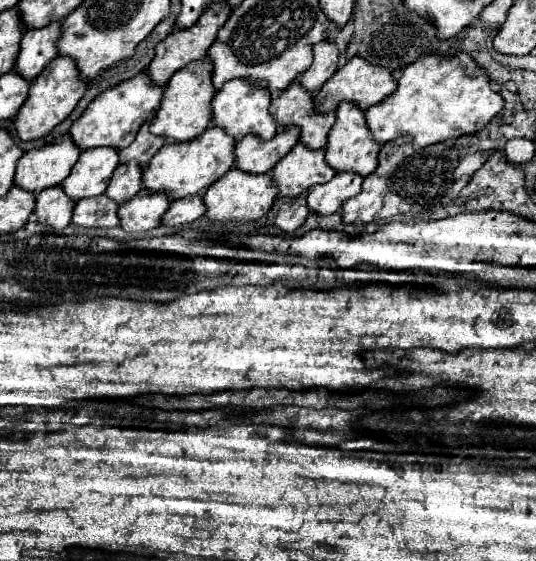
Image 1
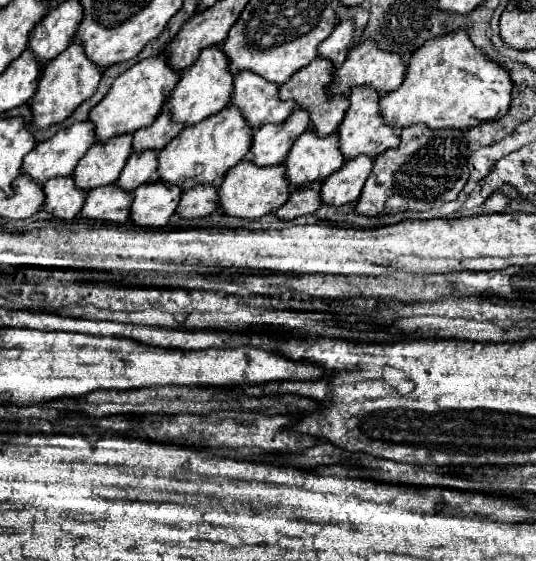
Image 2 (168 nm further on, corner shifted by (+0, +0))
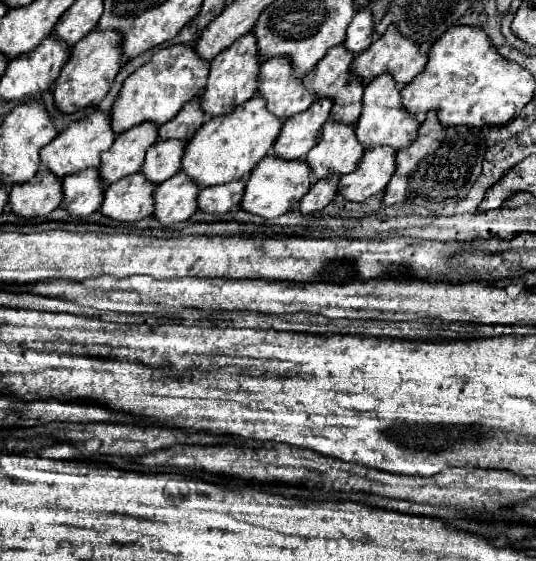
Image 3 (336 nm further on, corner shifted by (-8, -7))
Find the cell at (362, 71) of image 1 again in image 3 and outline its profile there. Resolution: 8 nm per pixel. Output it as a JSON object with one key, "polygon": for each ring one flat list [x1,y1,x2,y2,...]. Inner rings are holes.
{"polygon":[[389,25,385,35,375,41,367,51,355,55,351,63,351,71,369,83,383,71,391,71,399,85,407,85,425,69,427,55,411,43,411,39,403,39,395,25]]}

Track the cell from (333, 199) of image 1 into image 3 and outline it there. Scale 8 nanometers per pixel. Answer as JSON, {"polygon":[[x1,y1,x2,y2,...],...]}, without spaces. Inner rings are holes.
{"polygon":[[375,147,375,151,363,153,359,167,353,173,347,173,341,177,339,193,349,201,365,201,365,199,381,193,387,187,393,173,395,173,395,151,391,151,391,147]]}

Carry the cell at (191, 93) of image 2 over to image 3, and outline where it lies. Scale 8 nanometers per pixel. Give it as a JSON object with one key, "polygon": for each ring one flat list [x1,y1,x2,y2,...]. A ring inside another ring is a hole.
{"polygon":[[247,33,241,39,237,39,231,47,221,51,213,61,211,61,211,71,207,79,207,87,201,95,201,107,207,113,207,117,217,117,229,113,235,105,241,105,249,101,257,93,259,85,259,49,255,43,255,35]]}

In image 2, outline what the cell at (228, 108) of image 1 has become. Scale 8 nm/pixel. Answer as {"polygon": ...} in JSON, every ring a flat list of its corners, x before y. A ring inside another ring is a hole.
{"polygon":[[239,72,233,80,231,106,239,108,245,122,257,130,263,124,283,124,295,102,283,102,277,96,279,86,255,72]]}

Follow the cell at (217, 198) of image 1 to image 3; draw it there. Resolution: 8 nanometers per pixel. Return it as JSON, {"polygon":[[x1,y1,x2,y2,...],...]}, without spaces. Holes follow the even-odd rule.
{"polygon":[[267,155,259,161,259,165,251,171,245,195,241,199,241,207,253,215,265,217,265,219,275,219,287,211,293,211,299,207,299,201,303,195,311,189,315,177,311,175,311,169,307,167,307,161,285,161,277,155]]}

